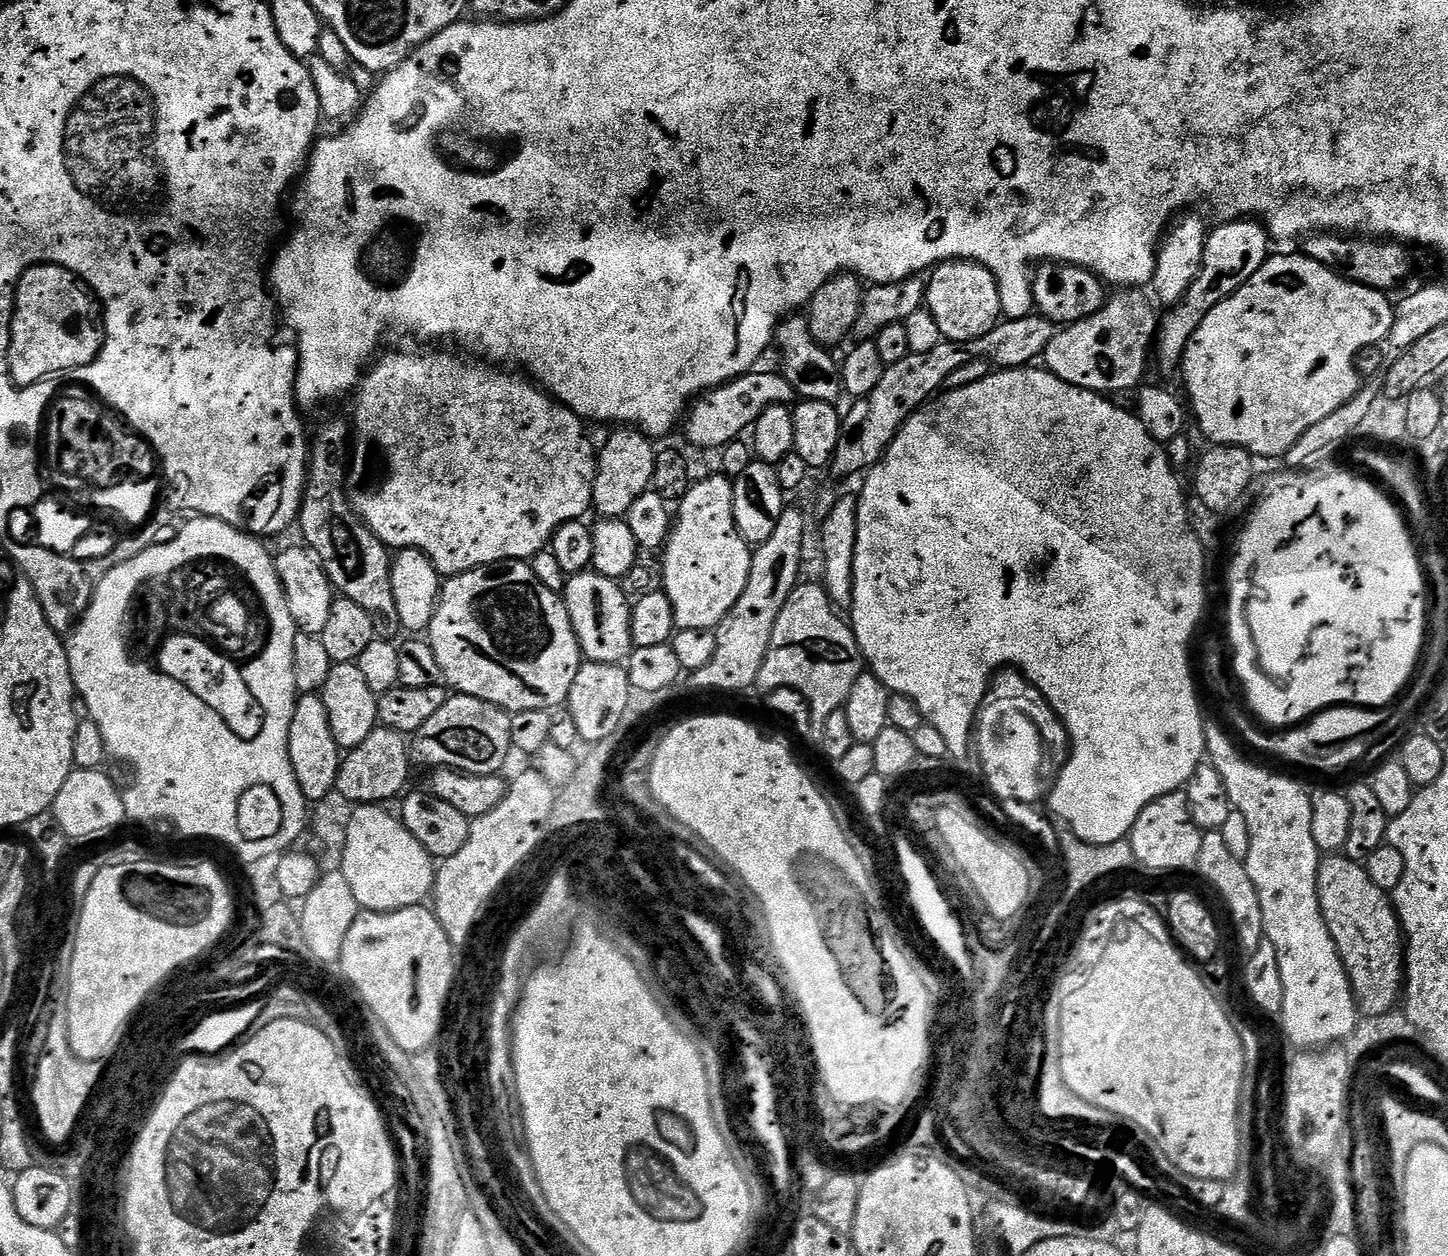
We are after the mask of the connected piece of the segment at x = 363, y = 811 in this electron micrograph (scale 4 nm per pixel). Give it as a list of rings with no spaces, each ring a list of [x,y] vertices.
[[[379,804],[353,807],[346,830],[346,846],[340,858],[339,871],[343,872],[357,905],[366,912],[393,912],[424,904],[429,899],[434,879],[434,860],[406,830],[404,821],[387,812]]]

